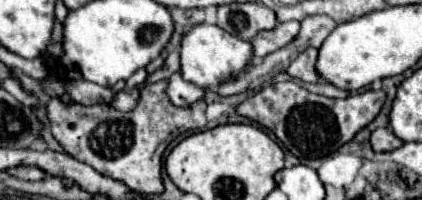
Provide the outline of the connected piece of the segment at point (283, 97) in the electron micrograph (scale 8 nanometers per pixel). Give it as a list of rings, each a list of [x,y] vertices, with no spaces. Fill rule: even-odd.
[[[276,82],[264,86],[260,92],[252,94],[236,106],[236,114],[258,122],[276,134],[276,138],[294,154],[296,158],[322,158],[336,152],[340,146],[350,142],[356,132],[366,128],[382,110],[386,94],[382,90],[368,90],[362,94],[348,96],[344,100],[326,98],[312,94],[298,86],[296,82]]]

